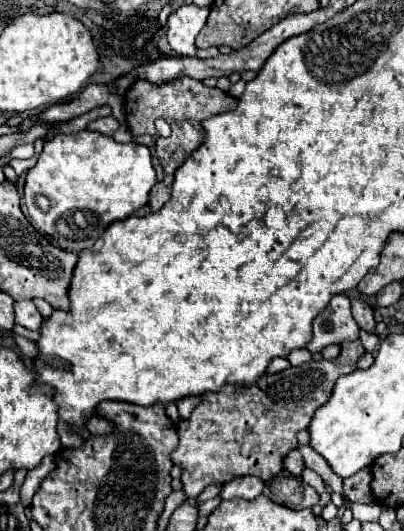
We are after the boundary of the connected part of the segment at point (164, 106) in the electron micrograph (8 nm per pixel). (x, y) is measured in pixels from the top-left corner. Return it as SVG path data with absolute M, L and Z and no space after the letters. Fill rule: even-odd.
M180 77L164 85L152 85L148 81L136 81L132 89L124 95L124 105L126 105L126 119L132 135L152 135L156 139L156 157L160 159L160 165L164 169L164 181L156 183L154 189L150 191L150 209L160 211L162 205L170 199L172 193L172 181L176 169L190 157L190 153L202 143L204 129L200 125L202 119L220 115L226 111L232 111L236 107L236 99L230 97L228 93L220 91L218 87L206 87L200 81L194 81L190 77ZM156 119L166 119L168 125L172 127L172 135L168 139L160 137L156 133L154 121Z

